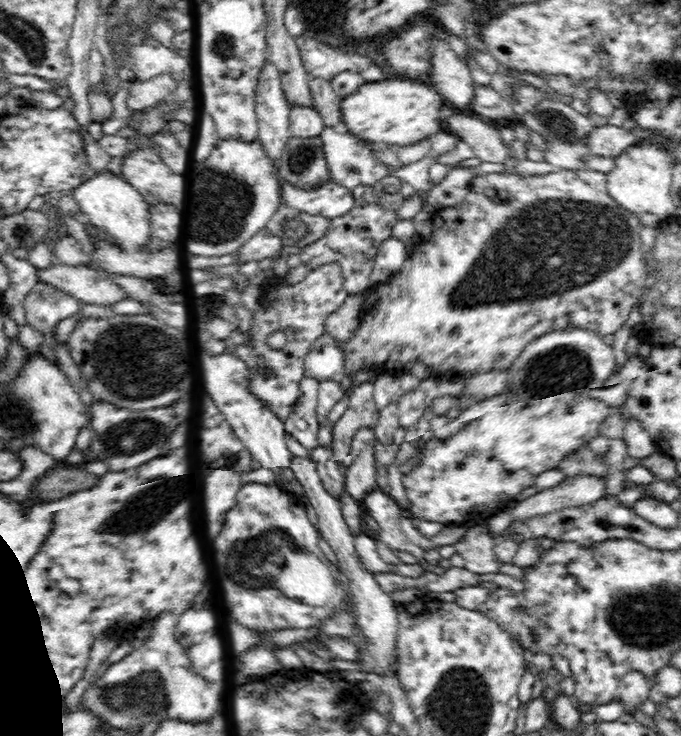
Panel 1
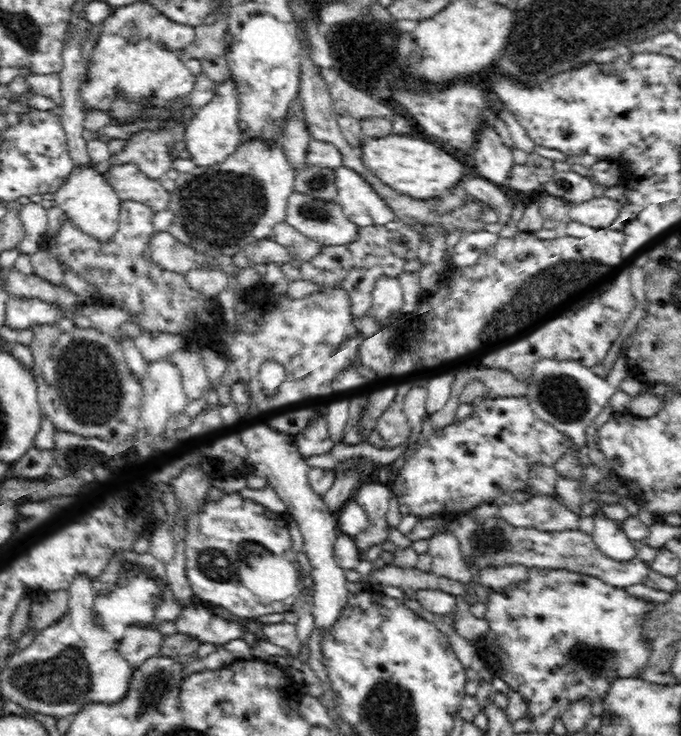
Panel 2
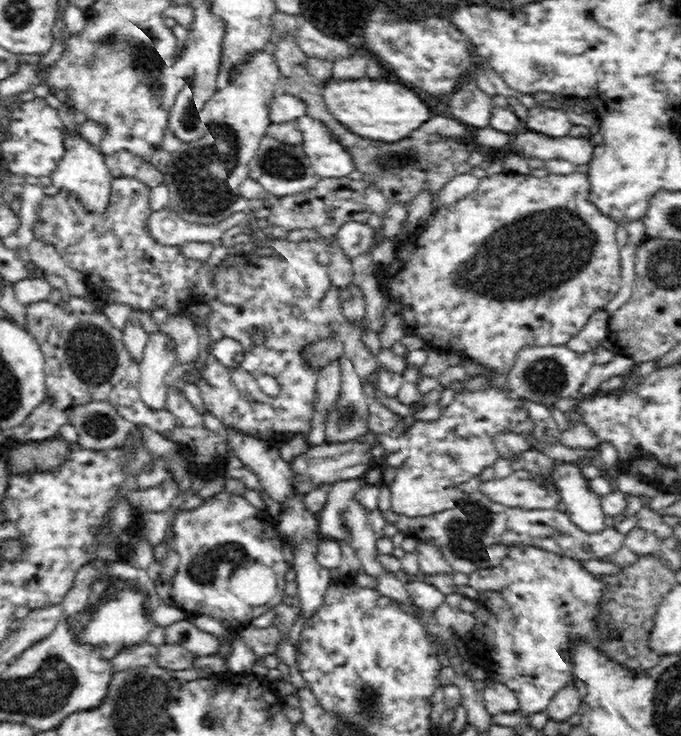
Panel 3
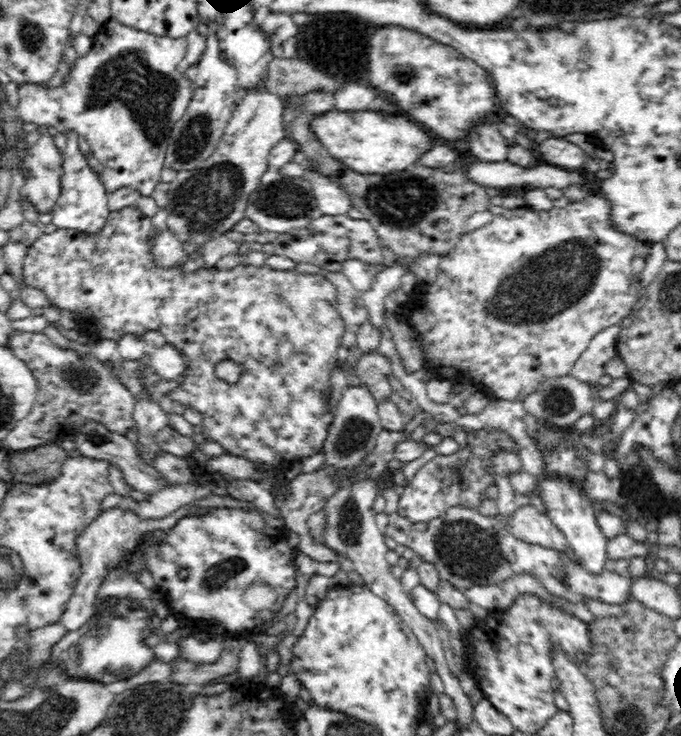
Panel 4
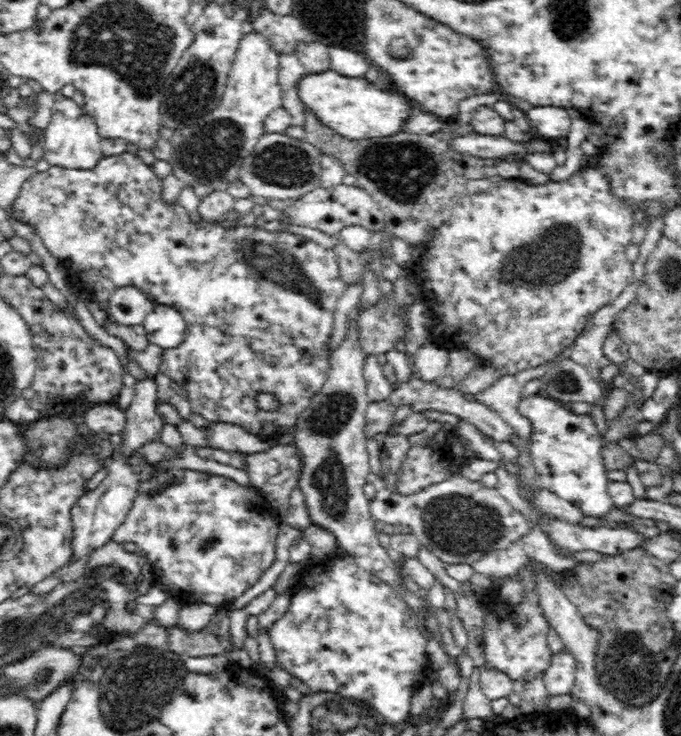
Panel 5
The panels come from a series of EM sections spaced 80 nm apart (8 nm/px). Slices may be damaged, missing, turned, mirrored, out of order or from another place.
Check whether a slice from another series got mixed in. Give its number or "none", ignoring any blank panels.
none

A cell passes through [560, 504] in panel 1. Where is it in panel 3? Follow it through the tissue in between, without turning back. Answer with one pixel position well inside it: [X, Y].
[521, 491]

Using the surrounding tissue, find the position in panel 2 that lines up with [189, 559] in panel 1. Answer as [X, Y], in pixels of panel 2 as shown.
[96, 544]

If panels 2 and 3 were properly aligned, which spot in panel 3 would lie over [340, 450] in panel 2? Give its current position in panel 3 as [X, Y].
[325, 452]

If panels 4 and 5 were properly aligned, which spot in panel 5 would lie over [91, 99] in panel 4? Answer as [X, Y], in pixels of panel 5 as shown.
[75, 56]

